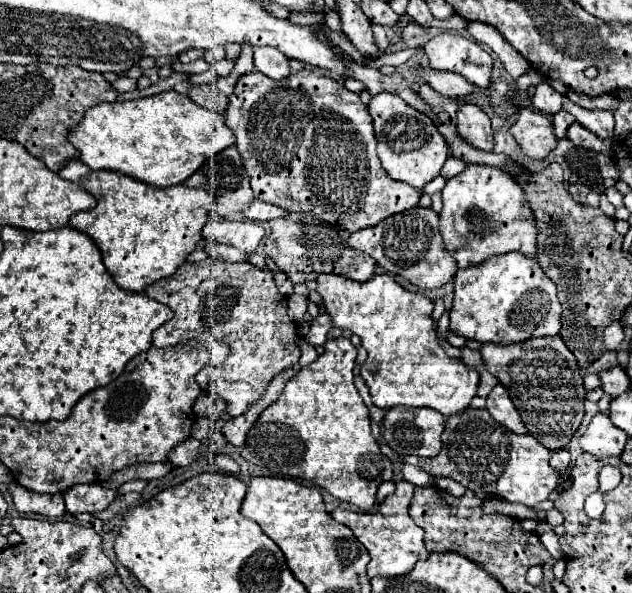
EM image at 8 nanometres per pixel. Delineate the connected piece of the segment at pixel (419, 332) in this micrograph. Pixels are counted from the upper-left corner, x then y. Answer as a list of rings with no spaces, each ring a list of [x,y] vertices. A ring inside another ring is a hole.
[[[319,275],[317,291],[335,327],[353,331],[367,349],[361,377],[371,391],[373,405],[391,409],[395,405],[429,407],[445,417],[469,407],[477,393],[479,373],[451,359],[441,349],[431,327],[433,301],[423,293],[411,293],[397,285],[391,275],[375,275],[365,283],[341,275]]]

